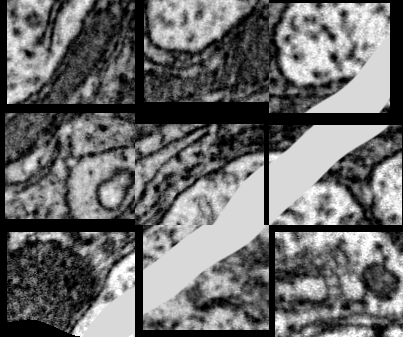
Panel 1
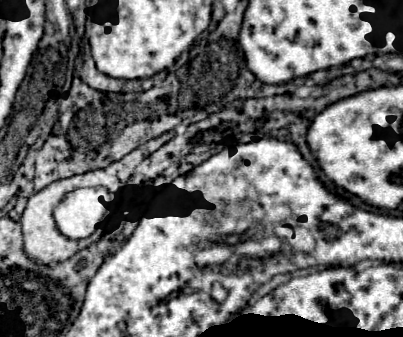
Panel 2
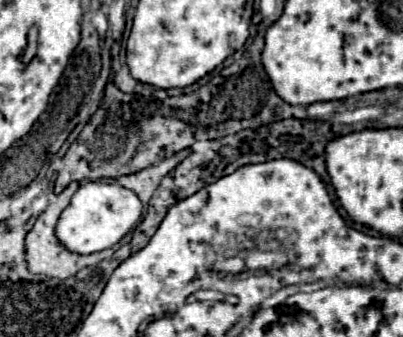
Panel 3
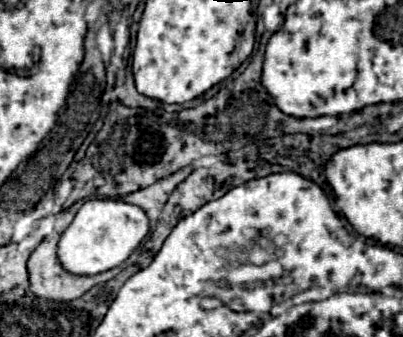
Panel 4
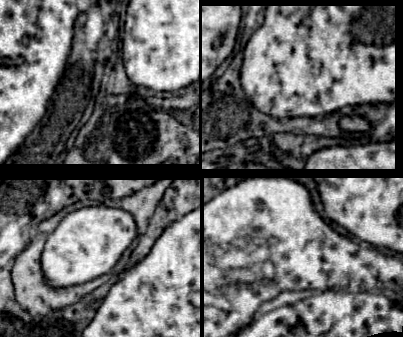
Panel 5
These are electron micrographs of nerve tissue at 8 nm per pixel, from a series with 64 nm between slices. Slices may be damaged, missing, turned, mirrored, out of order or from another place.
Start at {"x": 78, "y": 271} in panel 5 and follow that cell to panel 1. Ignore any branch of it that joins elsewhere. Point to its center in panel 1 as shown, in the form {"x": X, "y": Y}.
{"x": 111, "y": 195}

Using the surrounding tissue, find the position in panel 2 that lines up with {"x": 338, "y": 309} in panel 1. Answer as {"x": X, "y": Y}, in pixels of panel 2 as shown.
{"x": 292, "y": 267}

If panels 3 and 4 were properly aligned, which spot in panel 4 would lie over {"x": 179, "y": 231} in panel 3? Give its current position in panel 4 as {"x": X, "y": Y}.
{"x": 187, "y": 246}

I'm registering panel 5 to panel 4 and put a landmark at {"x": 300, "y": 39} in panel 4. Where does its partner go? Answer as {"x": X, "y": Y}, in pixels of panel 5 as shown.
{"x": 283, "y": 38}

